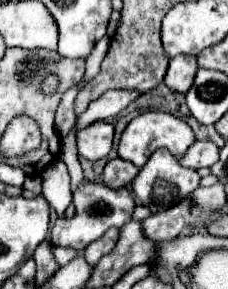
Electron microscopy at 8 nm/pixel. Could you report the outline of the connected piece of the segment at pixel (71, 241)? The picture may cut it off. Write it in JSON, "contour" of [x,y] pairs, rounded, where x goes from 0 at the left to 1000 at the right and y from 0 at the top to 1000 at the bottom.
{"contour":[[[368,623],[351,637],[351,651],[325,664],[325,713],[333,713],[333,747],[316,761],[246,761],[219,796],[219,824],[228,824],[228,844],[246,844],[246,851],[368,865],[395,837],[430,830],[474,789],[491,789],[491,782],[526,789],[535,775],[553,775],[570,761],[588,692],[579,692],[579,671],[561,664],[561,651],[491,657],[491,651],[456,644],[439,623],[421,623],[421,630]]]}

